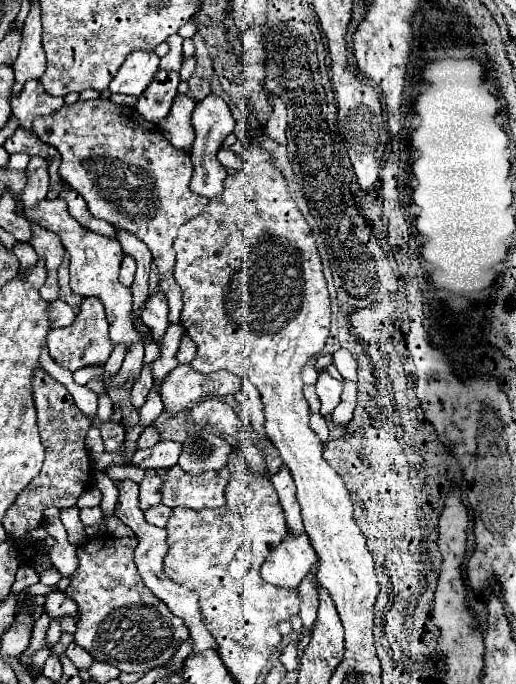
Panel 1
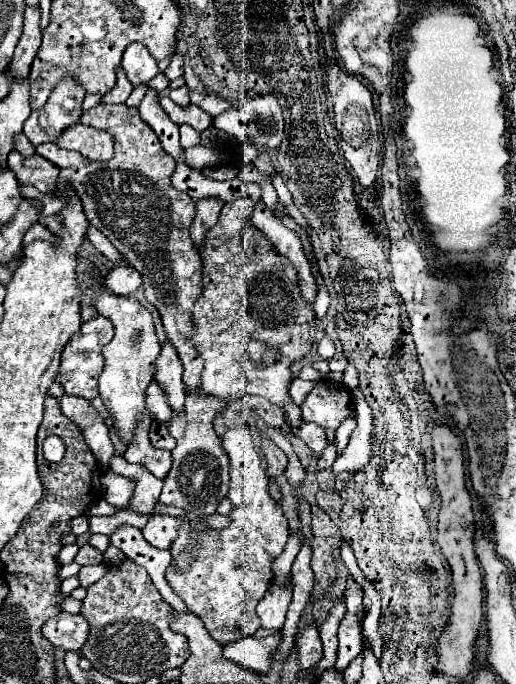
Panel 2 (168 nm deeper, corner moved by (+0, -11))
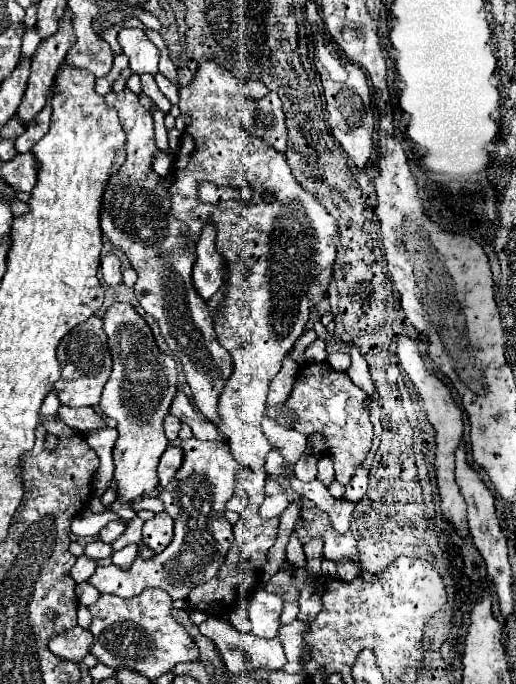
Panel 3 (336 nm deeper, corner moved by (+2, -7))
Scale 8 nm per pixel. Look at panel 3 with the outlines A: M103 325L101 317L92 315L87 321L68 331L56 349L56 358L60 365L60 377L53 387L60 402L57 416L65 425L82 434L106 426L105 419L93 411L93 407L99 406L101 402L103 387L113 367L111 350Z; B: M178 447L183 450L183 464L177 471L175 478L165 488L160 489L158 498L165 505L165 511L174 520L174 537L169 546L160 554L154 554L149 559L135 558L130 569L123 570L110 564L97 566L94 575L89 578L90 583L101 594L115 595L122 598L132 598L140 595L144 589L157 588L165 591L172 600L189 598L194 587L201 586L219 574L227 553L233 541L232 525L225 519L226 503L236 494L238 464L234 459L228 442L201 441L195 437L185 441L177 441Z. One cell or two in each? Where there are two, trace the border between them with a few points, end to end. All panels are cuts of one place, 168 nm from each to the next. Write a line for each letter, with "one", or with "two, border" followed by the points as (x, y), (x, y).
A: two, border (60, 405), (90, 406), (92, 408)
B: one

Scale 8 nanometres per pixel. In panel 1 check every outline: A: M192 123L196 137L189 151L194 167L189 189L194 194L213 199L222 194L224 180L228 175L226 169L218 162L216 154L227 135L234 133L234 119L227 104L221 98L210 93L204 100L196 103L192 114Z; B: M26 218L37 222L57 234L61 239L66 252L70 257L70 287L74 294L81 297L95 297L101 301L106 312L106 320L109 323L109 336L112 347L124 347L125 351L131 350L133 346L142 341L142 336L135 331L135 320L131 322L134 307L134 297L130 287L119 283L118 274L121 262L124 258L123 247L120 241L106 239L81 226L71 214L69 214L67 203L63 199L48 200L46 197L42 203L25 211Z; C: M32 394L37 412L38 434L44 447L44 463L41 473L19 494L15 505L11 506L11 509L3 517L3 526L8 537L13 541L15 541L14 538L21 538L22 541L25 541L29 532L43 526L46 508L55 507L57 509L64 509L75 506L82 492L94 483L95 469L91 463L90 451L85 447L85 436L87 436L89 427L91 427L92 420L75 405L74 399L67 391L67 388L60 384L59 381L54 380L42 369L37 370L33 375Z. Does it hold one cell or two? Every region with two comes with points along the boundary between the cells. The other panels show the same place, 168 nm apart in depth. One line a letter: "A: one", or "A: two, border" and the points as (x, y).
A: one
B: one
C: one

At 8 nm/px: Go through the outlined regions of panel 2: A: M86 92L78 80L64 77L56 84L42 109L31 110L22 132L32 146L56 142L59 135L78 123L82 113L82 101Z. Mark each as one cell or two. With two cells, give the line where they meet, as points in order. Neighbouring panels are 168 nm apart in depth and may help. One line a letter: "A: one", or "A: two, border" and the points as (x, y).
A: one

